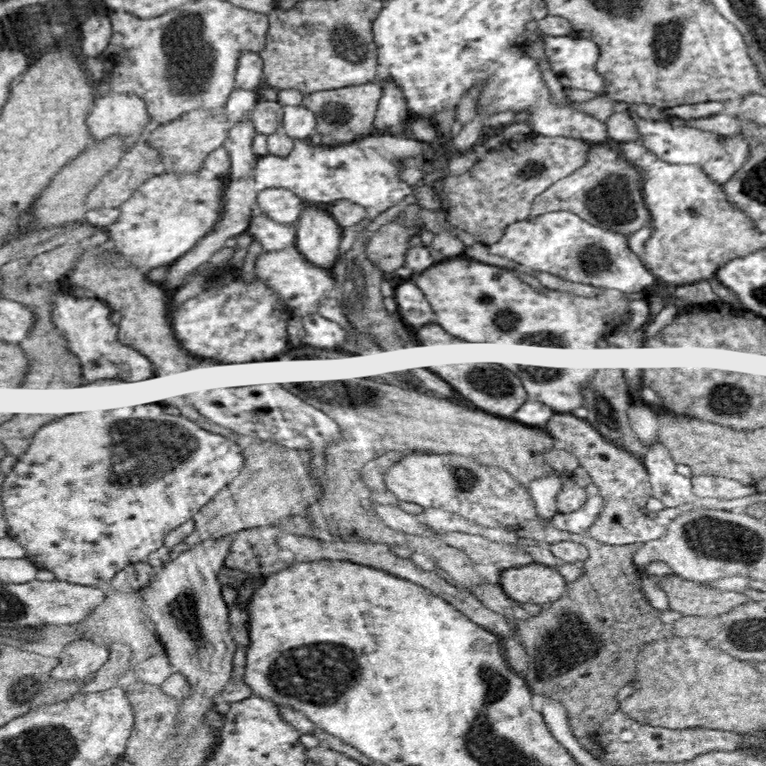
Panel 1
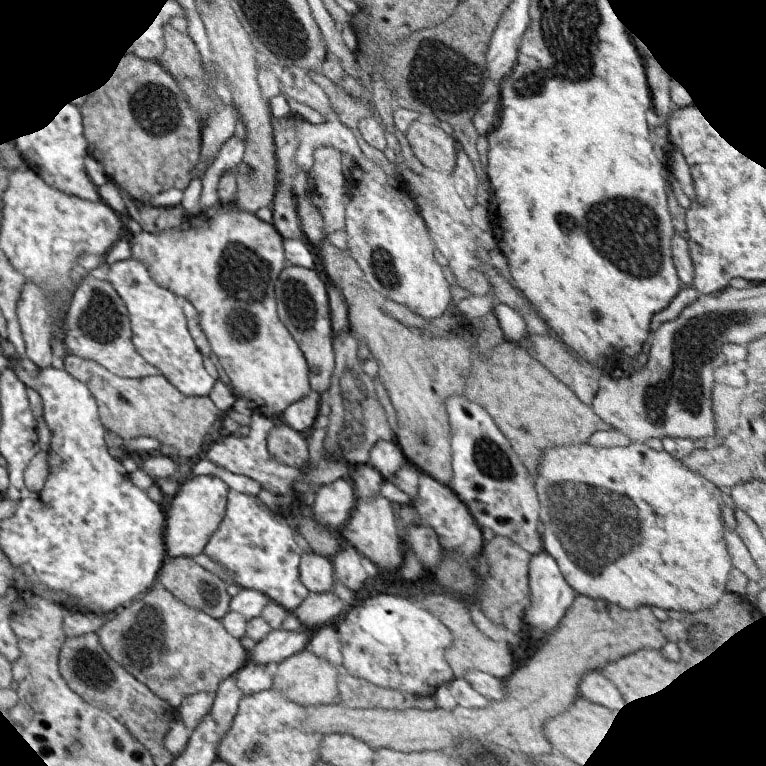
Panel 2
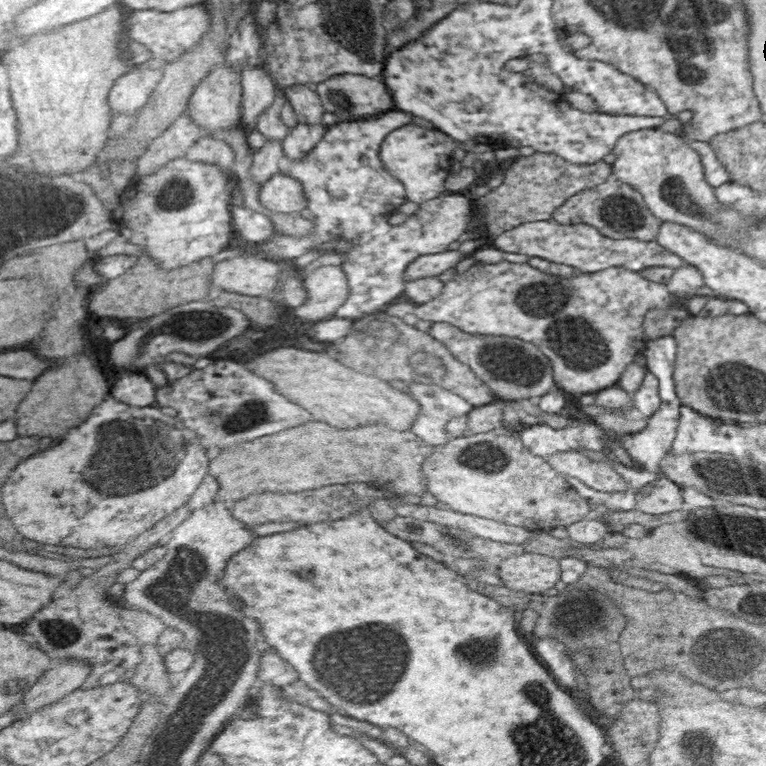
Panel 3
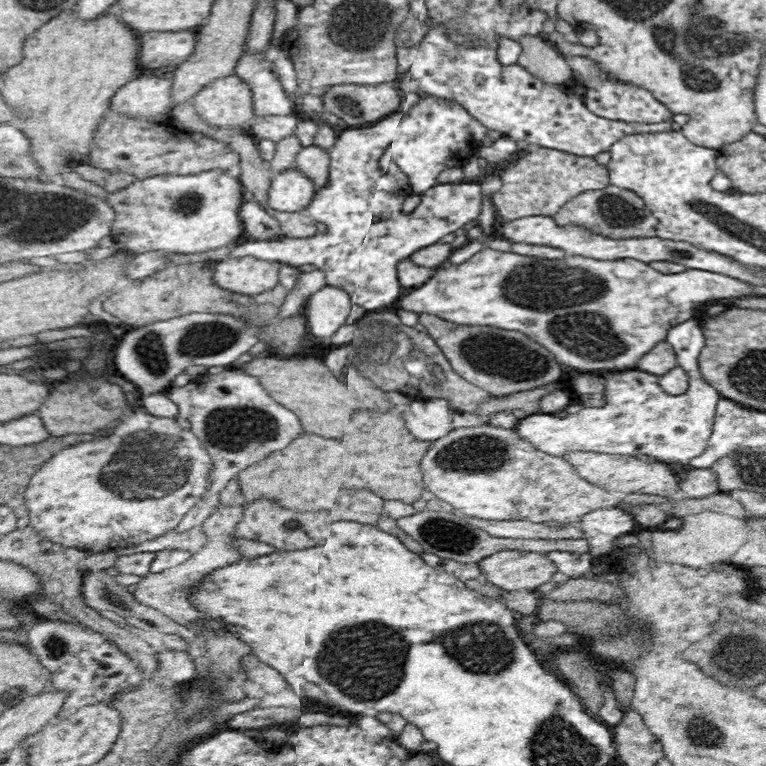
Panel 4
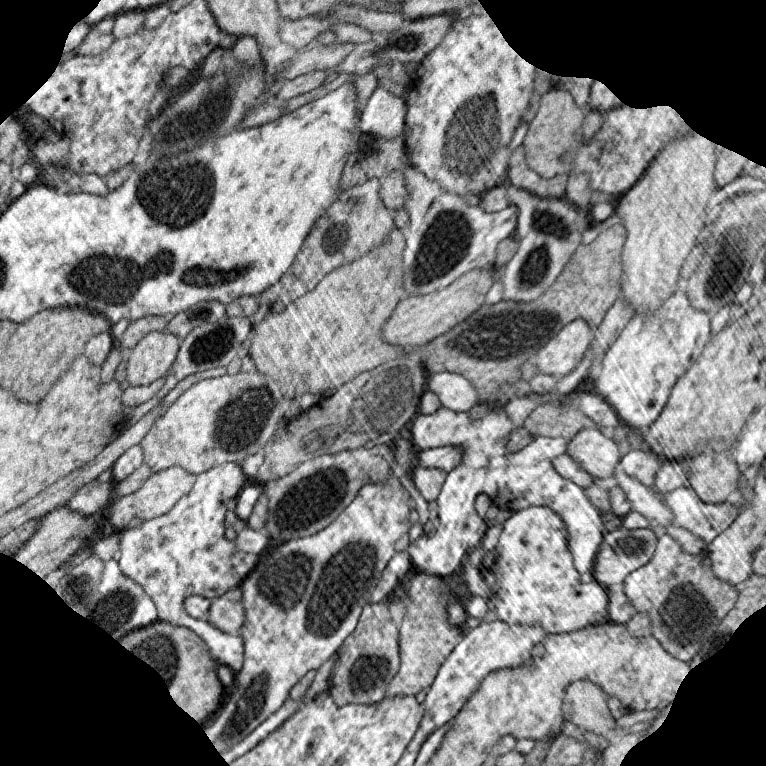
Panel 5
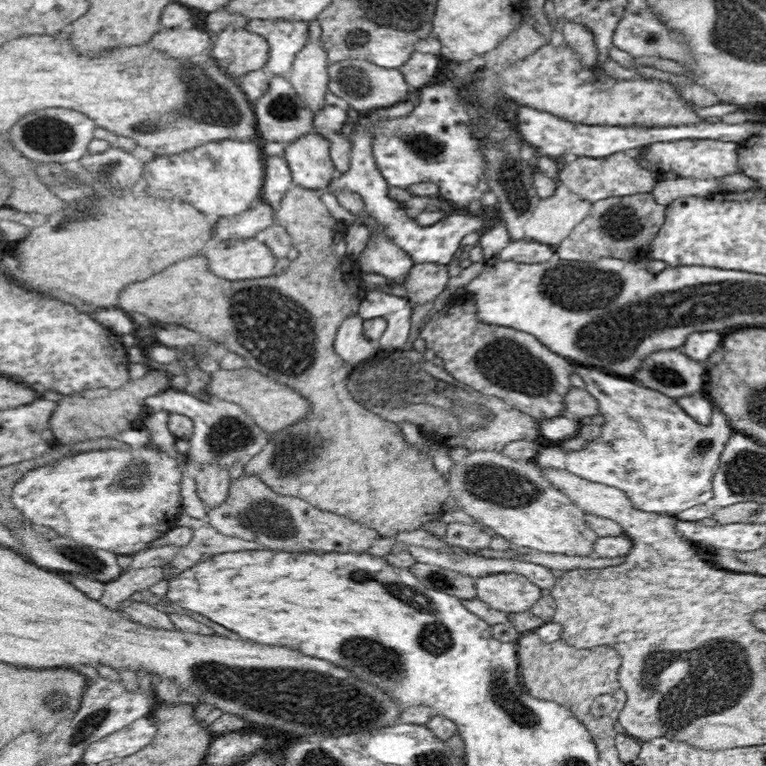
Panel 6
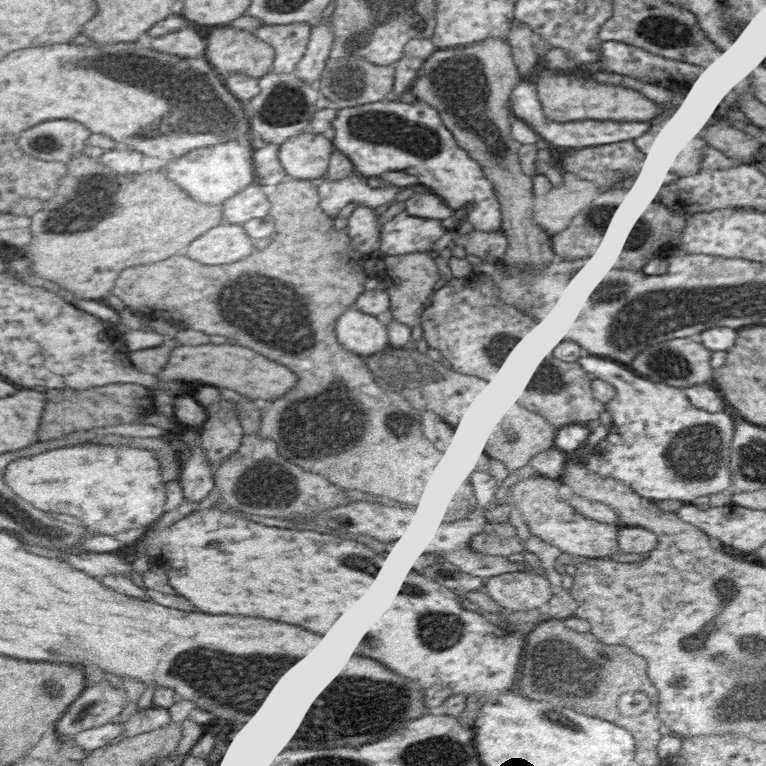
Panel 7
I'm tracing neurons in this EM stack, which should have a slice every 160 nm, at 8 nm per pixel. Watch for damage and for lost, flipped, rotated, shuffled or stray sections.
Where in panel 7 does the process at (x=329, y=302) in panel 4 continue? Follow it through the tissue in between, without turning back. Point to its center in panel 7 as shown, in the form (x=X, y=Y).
(x=365, y=335)

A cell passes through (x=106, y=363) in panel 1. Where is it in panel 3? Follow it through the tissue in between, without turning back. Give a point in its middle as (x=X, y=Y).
(x=134, y=389)

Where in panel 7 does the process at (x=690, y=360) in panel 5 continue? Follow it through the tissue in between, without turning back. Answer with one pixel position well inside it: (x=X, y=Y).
(x=213, y=175)

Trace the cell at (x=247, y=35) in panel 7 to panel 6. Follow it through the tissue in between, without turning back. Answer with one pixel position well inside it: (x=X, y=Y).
(x=238, y=51)

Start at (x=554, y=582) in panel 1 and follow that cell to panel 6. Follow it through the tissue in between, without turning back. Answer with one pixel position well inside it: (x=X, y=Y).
(x=511, y=594)

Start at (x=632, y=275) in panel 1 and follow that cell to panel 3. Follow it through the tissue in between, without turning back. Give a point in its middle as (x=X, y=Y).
(x=585, y=249)

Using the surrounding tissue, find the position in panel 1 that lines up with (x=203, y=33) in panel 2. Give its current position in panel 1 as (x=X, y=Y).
(x=765, y=489)

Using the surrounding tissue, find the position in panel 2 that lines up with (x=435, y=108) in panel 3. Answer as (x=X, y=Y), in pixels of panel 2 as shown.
(x=137, y=527)

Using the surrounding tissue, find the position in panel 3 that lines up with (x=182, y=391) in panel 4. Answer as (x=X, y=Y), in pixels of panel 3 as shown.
(x=170, y=386)

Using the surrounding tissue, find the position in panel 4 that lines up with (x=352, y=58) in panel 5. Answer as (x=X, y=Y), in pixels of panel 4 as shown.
(x=140, y=611)

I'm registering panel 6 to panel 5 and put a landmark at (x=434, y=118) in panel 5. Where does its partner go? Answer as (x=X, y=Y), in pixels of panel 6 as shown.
(x=141, y=514)

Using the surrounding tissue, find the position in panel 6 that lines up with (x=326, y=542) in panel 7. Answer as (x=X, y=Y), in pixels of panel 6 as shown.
(x=329, y=563)

